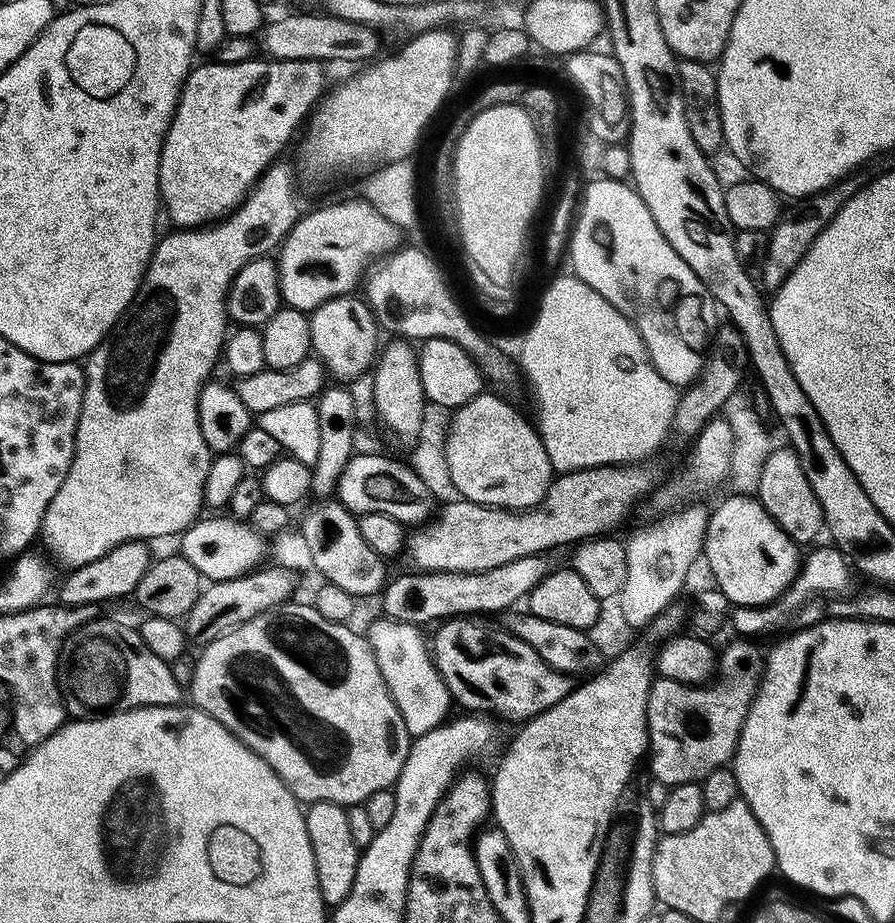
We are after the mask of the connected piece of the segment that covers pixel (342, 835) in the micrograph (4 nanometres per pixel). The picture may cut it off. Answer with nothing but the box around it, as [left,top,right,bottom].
[304,800,361,906]

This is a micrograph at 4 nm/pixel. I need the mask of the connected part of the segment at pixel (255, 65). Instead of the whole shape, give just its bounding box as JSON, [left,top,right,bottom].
[160,58,326,229]

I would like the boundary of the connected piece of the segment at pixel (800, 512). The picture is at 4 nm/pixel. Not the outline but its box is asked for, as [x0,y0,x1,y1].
[758,446,825,546]

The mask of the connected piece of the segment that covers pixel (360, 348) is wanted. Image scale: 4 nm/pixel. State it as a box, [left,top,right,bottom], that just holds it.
[310,294,378,382]

